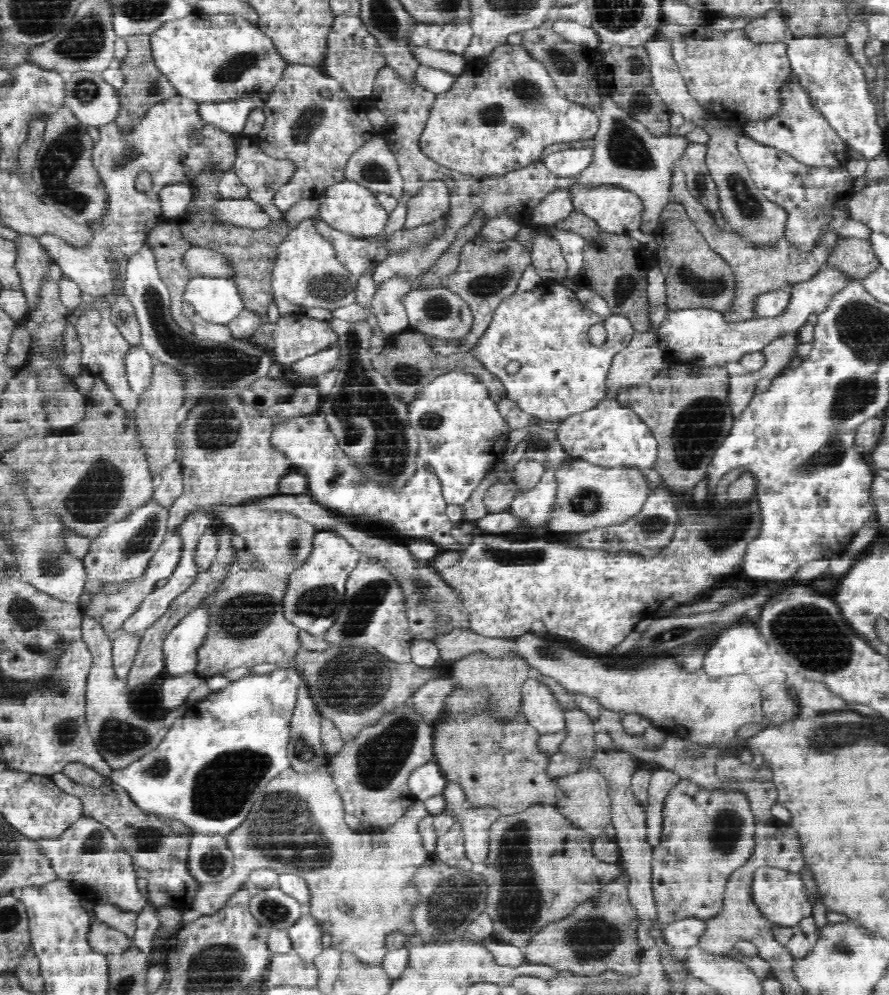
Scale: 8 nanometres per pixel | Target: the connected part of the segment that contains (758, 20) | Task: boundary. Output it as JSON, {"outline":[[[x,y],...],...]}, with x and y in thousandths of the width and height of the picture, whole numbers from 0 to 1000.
{"outline":[[[877,8],[862,10],[859,14],[846,19],[838,29],[846,40],[855,42],[871,42],[871,40],[888,38],[886,28]]]}

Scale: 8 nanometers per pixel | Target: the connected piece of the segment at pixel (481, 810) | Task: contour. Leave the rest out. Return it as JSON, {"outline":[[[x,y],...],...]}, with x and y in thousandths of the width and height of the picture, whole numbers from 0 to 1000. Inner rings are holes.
{"outline":[[[505,786],[497,796],[503,806],[502,815],[510,814],[520,827],[525,861],[537,869],[547,866],[551,854],[553,828],[565,818],[555,810],[534,810],[522,796],[521,790]]]}

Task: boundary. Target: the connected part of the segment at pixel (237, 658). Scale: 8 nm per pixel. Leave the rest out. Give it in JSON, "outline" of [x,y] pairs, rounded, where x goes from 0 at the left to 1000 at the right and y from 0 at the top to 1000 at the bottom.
{"outline":[[[276,507],[269,510],[259,510],[245,509],[241,511],[237,520],[241,524],[247,525],[256,531],[261,537],[271,539],[277,544],[276,553],[281,555],[281,560],[283,560],[283,565],[281,569],[271,571],[269,574],[260,577],[260,580],[256,580],[253,583],[253,588],[251,592],[246,595],[246,600],[242,603],[242,608],[237,611],[237,635],[234,638],[233,644],[224,651],[223,663],[224,666],[220,668],[219,677],[225,681],[226,687],[223,688],[223,691],[218,692],[213,698],[209,706],[215,710],[219,709],[222,706],[229,704],[237,695],[236,683],[243,681],[243,679],[256,677],[258,673],[263,673],[265,670],[271,669],[286,669],[287,667],[297,667],[297,665],[308,666],[313,670],[331,672],[333,669],[333,660],[336,656],[336,653],[340,651],[341,647],[339,646],[336,635],[337,630],[333,629],[330,625],[326,625],[321,620],[319,610],[318,610],[318,601],[323,598],[324,590],[327,585],[327,577],[335,573],[350,558],[351,552],[353,549],[353,543],[355,541],[355,530],[352,527],[349,527],[345,523],[324,515],[323,513],[308,513],[307,511],[297,511],[296,509],[288,509],[287,507]]]}

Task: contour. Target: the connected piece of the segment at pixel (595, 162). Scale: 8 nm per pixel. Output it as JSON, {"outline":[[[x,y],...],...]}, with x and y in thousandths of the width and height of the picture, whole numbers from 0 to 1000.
{"outline":[[[679,90],[675,103],[674,130],[667,139],[668,159],[661,169],[651,173],[646,186],[659,189],[691,186],[713,193],[726,207],[721,231],[726,234],[737,234],[745,210],[755,203],[755,170],[769,153],[774,144],[772,138],[733,135],[726,125],[706,116]]]}

